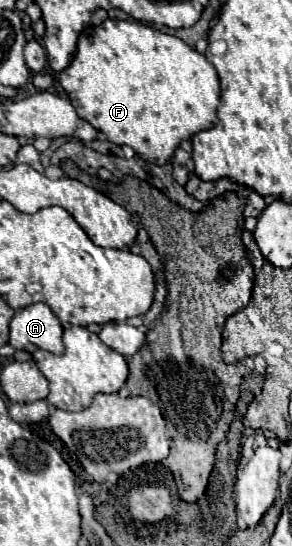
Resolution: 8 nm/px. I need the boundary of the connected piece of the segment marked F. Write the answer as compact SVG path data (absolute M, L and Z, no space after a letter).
M107 19L107 21L103 21L103 23L97 25L97 27L87 27L87 29L79 35L77 51L75 51L75 55L73 55L73 61L59 73L57 79L59 79L61 87L65 89L71 105L75 107L75 111L77 111L77 115L79 115L81 119L89 121L97 131L103 131L111 143L115 143L115 145L129 145L141 159L153 161L153 163L157 163L157 165L165 165L165 163L173 157L173 153L175 153L175 149L179 147L181 141L191 139L193 133L203 131L203 129L209 129L209 127L213 127L213 125L217 123L217 113L215 113L215 109L217 109L217 105L219 105L219 77L217 77L215 67L213 67L201 53L197 53L193 47L189 47L185 41L181 41L179 37L161 33L161 31L157 31L157 29L151 29L151 27L143 25L143 23L139 23L139 21L111 21L111 19Z

